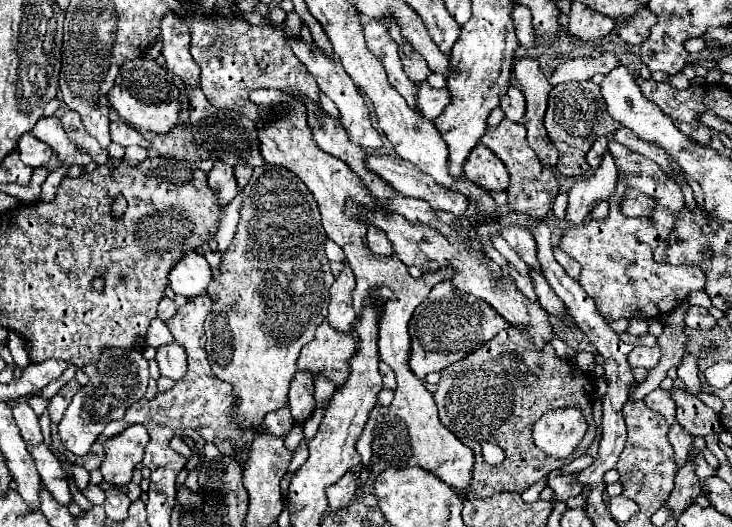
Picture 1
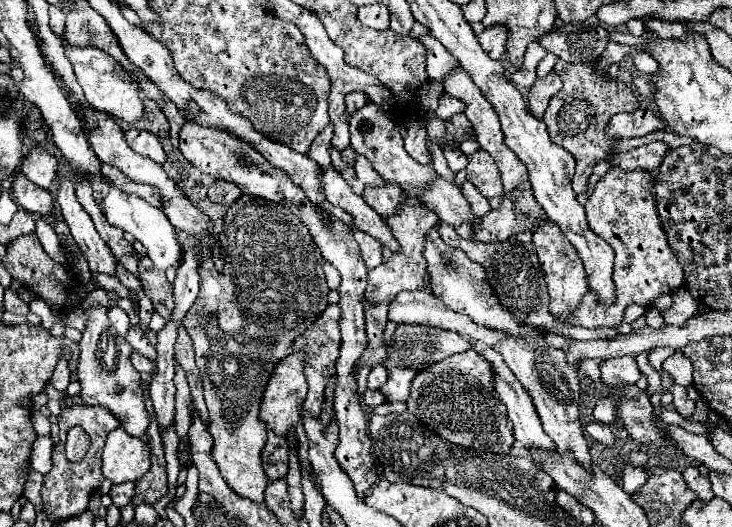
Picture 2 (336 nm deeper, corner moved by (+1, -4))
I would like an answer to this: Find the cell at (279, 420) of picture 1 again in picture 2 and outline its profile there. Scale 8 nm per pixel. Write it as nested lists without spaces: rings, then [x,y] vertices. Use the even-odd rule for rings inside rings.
[[[268,432],[266,446],[260,456],[268,482],[276,482],[288,474],[288,442],[284,440],[284,436],[276,436],[274,432]]]

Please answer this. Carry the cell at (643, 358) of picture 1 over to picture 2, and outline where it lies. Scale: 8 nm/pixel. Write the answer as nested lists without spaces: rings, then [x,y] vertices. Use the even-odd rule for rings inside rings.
[[[624,356],[620,360],[604,360],[600,364],[600,380],[606,386],[620,388],[620,386],[630,386],[640,380],[640,370],[634,360],[634,356]]]

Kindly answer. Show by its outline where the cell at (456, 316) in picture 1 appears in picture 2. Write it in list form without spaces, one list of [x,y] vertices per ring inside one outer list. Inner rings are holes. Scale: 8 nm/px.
[[[400,324],[394,332],[392,344],[388,346],[388,352],[384,358],[384,366],[388,370],[388,380],[384,386],[380,386],[380,392],[384,394],[386,402],[394,402],[394,400],[406,402],[410,396],[410,382],[420,370],[424,370],[430,364],[440,362],[452,354],[460,354],[464,350],[468,350],[468,340],[464,336],[460,336],[458,332],[416,326],[416,324]]]

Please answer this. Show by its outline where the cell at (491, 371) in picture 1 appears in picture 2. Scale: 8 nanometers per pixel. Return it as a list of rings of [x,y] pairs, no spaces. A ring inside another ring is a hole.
[[[466,350],[462,354],[454,354],[416,374],[406,402],[408,412],[456,446],[508,454],[512,448],[512,422],[504,412],[504,404],[492,396],[490,378],[488,364],[484,364],[476,352]]]

